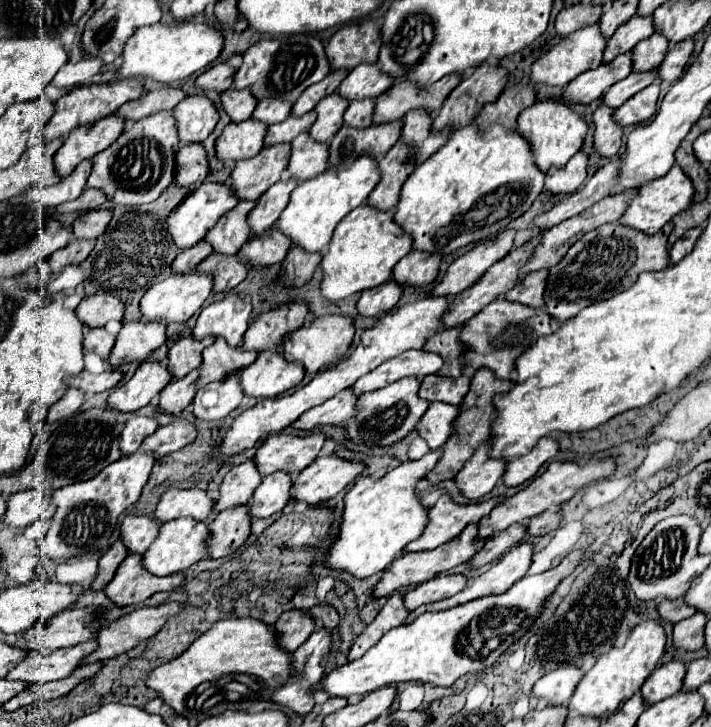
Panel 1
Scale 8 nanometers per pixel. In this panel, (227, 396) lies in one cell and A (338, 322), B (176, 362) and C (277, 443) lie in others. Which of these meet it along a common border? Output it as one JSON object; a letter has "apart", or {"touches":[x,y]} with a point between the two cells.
{"A":"apart","B":"apart","C":"apart"}

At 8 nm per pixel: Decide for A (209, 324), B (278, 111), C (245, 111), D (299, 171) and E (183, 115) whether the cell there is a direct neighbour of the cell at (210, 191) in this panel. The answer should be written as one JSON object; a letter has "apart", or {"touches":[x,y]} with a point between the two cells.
{"A":"apart","B":"apart","C":"apart","D":"apart","E":"apart"}

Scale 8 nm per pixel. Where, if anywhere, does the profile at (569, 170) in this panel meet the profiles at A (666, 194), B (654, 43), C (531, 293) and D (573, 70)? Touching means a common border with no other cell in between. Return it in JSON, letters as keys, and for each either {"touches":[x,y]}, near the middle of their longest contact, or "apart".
{"A":"apart","B":"apart","C":"apart","D":"apart"}

